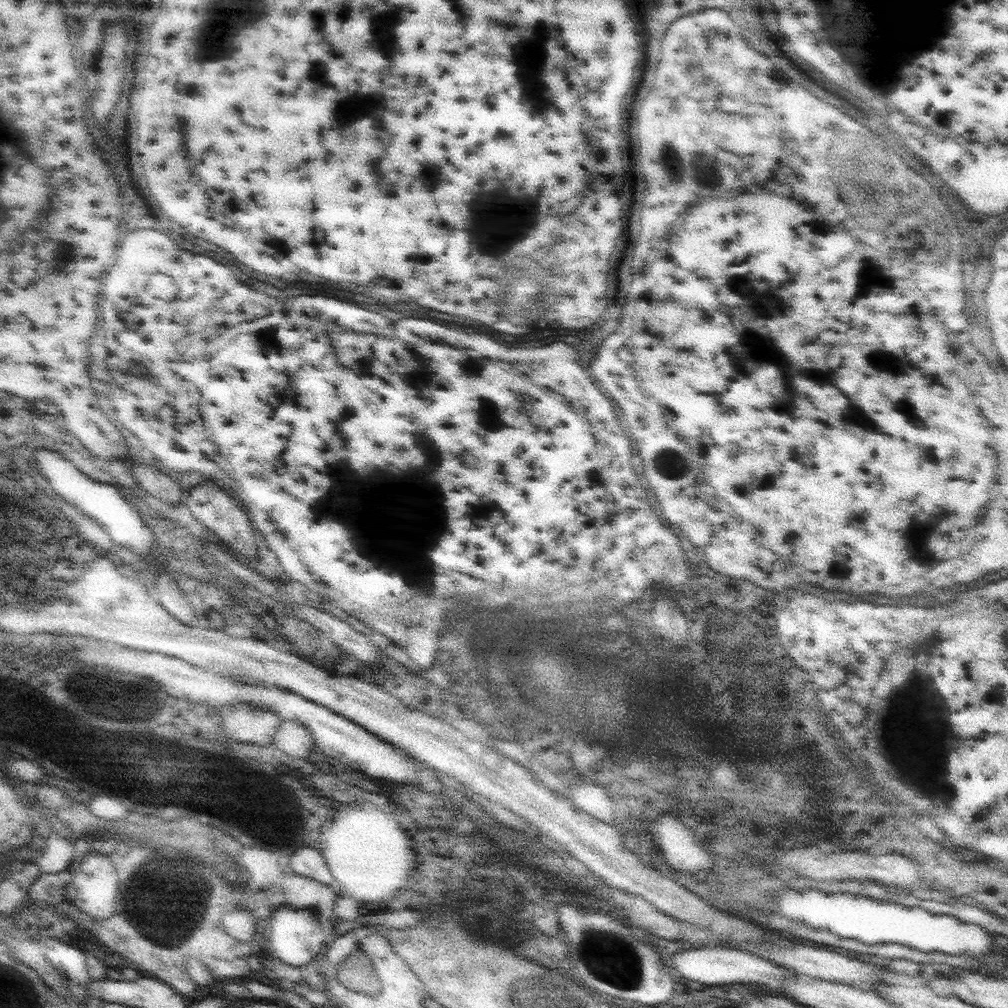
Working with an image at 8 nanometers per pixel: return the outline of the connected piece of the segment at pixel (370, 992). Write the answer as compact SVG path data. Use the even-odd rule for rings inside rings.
M361 950L351 952L351 956L337 966L337 980L347 990L369 998L375 998L375 994L381 990L381 982L369 964L369 958Z

